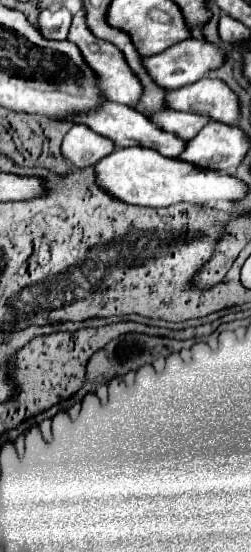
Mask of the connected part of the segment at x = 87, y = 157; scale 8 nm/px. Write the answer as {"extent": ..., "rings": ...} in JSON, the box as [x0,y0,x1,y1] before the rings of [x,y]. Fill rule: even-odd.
{"extent":[61,124,113,168],"rings":[[[75,124],[61,144],[61,156],[77,168],[87,168],[91,164],[97,164],[101,158],[105,158],[109,152],[113,152],[113,144],[105,140],[103,136],[97,136],[95,132],[89,132],[89,128],[83,128],[81,124]]]}

